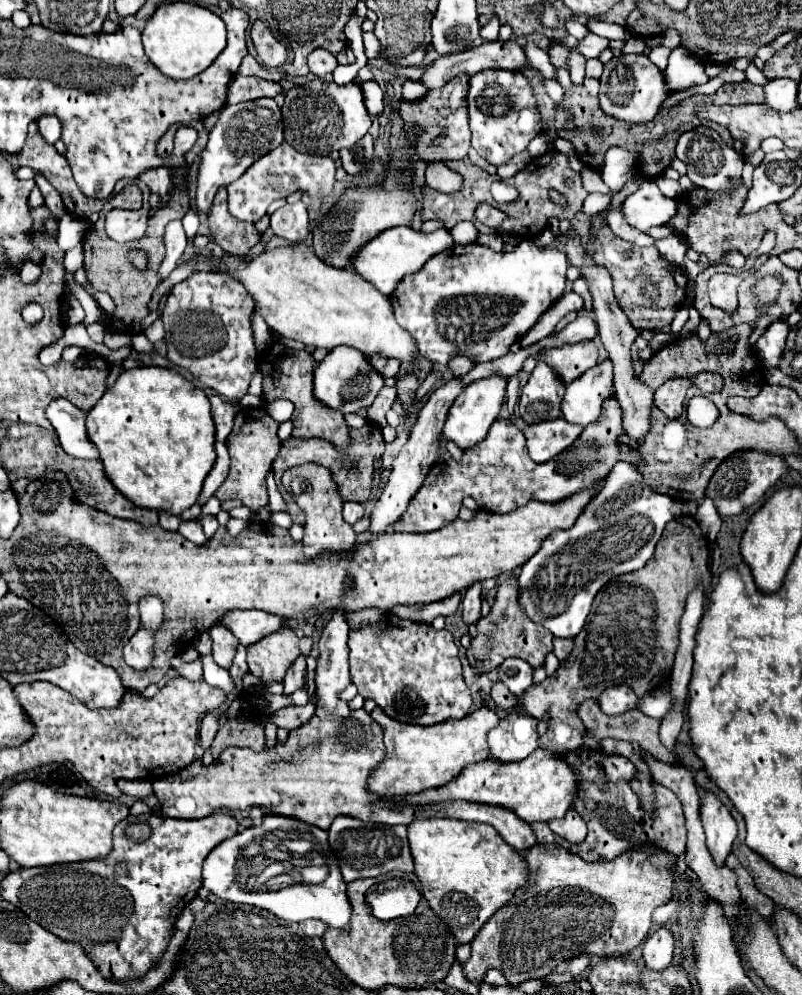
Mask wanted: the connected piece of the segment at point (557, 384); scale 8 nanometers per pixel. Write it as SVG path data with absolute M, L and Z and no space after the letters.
M537 361L527 385L521 389L519 411L525 423L539 423L561 417L561 399L565 395L565 383L543 361Z

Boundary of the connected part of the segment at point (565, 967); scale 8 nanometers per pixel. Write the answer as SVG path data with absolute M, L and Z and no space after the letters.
M579 955L579 957L575 957L575 959L569 959L569 961L563 961L561 965L557 965L557 973L573 973L573 975L581 975L581 973L585 973L587 971L587 967L589 967L589 957L585 957L585 955Z

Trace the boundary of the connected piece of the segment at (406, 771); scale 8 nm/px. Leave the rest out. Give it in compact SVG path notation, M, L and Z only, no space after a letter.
M377 707L371 711L371 717L383 727L387 751L381 765L377 765L377 769L369 775L369 793L377 797L403 797L407 793L421 793L449 783L463 767L487 759L487 733L499 723L497 713L487 707L477 709L459 721L445 721L431 727L393 721Z

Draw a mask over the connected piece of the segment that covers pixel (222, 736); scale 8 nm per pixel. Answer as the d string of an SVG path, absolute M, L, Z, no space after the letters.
M253 717L247 719L219 719L219 731L215 735L215 741L211 745L213 761L219 761L219 755L227 747L249 747L253 751L261 751L265 745L265 733L263 729L253 723Z

